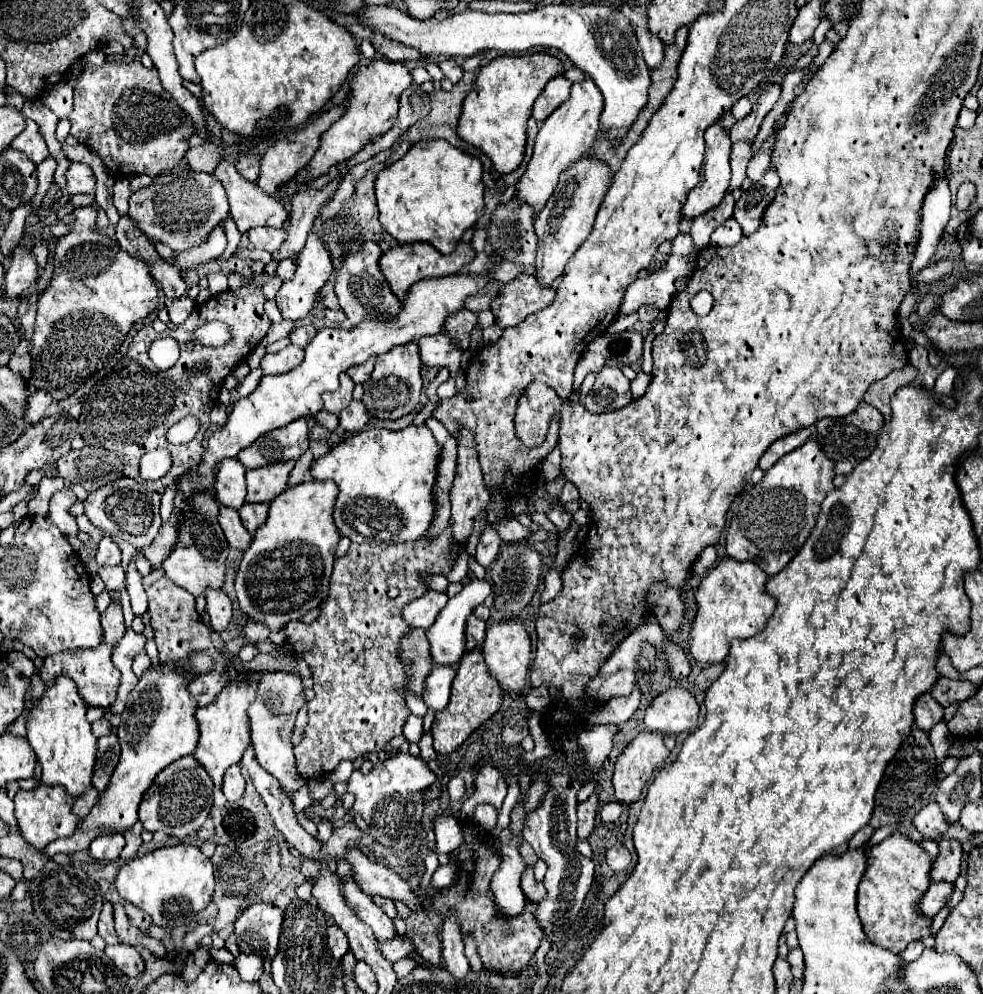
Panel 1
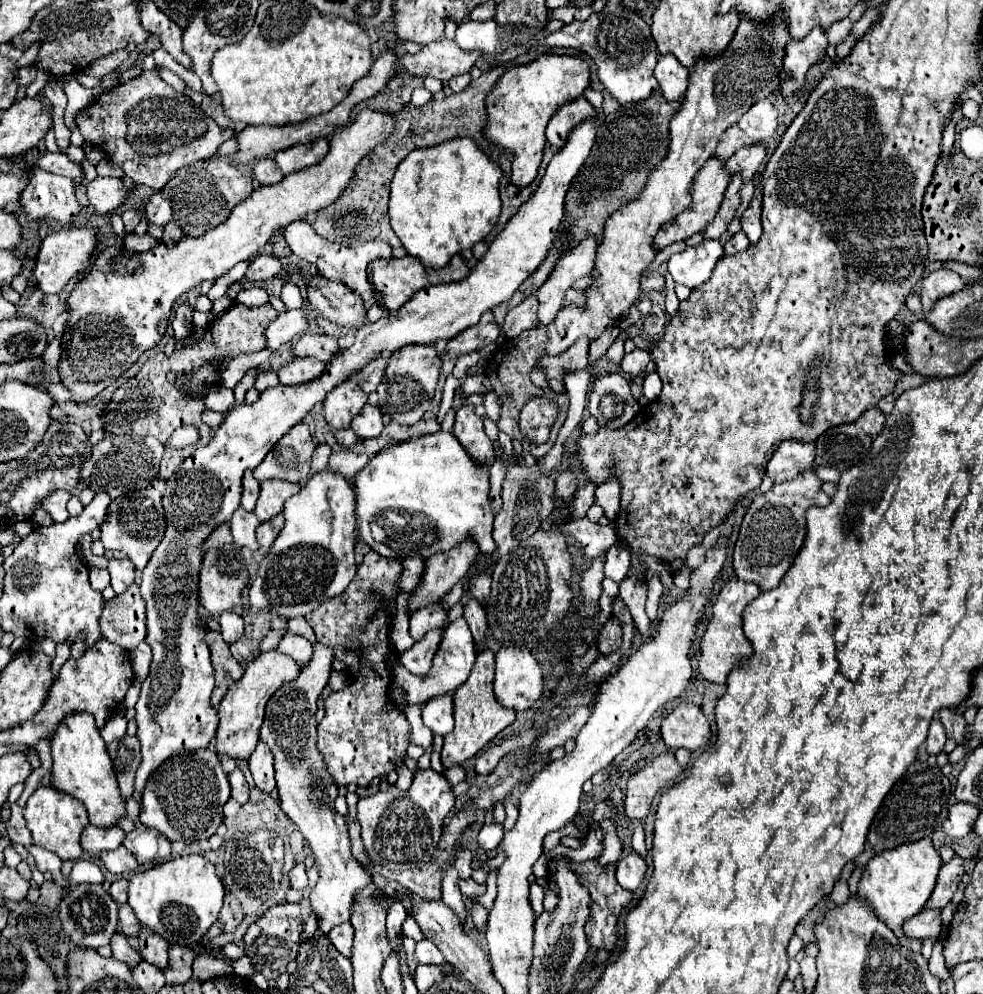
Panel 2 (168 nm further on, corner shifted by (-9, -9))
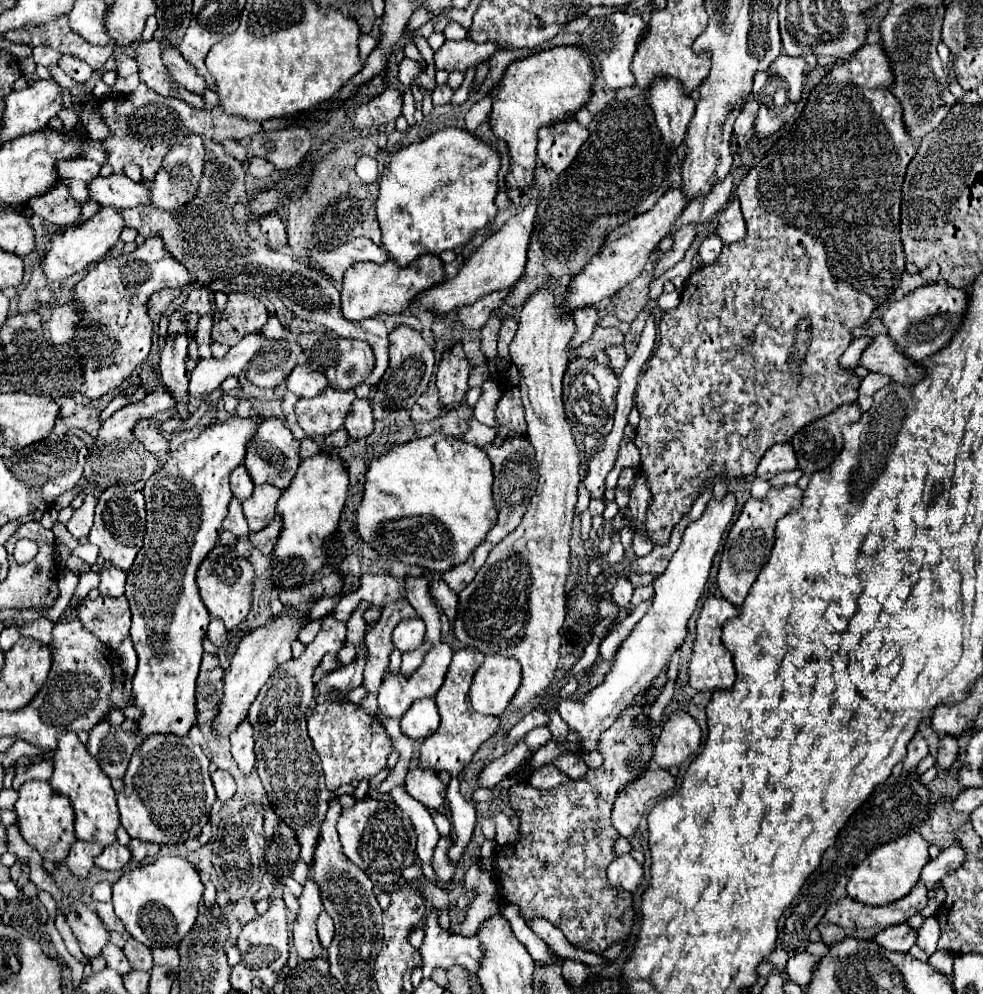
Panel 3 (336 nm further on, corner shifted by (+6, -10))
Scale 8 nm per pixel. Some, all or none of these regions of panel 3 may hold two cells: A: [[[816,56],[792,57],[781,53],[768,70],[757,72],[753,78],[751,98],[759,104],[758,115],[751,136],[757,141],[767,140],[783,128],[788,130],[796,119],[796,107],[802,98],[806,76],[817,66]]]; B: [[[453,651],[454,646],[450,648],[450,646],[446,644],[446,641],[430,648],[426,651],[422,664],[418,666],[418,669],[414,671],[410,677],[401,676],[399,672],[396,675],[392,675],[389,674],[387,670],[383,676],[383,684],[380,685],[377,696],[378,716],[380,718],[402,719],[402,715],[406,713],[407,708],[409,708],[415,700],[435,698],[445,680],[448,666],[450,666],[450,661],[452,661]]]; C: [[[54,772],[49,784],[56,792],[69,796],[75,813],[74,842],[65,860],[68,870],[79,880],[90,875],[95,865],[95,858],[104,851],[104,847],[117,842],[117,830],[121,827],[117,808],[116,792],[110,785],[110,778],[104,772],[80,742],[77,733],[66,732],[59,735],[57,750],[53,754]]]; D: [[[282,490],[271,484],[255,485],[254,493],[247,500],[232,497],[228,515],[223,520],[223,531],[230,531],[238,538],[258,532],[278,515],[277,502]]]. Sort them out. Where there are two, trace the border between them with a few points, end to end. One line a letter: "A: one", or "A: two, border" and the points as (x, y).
A: one
B: one
C: two, border (76, 839), (96, 842), (103, 847)
D: two, border (242, 501), (242, 510), (249, 532)

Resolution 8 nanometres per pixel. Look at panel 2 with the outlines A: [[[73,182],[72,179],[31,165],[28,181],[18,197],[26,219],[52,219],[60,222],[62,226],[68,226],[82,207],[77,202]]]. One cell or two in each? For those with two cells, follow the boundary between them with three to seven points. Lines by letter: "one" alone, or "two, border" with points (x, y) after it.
A: one

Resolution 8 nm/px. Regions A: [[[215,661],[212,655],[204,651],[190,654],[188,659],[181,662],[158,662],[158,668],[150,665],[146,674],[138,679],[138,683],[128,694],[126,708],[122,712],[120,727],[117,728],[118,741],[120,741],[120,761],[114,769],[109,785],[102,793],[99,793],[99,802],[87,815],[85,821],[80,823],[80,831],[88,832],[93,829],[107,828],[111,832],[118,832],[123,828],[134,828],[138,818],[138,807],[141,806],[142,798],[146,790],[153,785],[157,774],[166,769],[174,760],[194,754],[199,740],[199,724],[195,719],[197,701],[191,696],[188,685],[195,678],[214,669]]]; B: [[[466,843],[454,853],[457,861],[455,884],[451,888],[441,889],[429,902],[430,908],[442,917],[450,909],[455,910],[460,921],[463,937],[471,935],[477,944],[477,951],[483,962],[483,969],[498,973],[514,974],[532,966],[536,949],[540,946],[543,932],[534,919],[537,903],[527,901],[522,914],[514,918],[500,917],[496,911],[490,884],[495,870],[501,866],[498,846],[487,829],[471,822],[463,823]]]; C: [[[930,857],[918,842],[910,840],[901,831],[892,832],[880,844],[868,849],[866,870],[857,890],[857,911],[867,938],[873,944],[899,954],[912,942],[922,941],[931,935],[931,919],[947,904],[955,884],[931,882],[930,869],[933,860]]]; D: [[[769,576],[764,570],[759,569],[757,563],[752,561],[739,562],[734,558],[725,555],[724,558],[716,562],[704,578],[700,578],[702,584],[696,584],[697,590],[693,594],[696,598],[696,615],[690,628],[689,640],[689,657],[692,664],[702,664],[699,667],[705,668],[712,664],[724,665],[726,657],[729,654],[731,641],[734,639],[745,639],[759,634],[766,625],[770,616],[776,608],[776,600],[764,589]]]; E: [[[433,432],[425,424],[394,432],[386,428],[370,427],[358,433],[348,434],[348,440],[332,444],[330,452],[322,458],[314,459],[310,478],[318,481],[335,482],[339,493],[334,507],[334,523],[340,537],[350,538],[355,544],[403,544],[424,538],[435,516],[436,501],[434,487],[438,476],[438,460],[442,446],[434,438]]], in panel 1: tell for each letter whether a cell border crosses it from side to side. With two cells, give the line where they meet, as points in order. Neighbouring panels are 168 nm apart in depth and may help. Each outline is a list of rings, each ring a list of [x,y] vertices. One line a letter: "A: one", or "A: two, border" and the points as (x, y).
A: one
B: one
C: two, border (931, 882), (916, 903), (916, 910), (921, 914), (925, 914), (930, 919)
D: one
E: one

